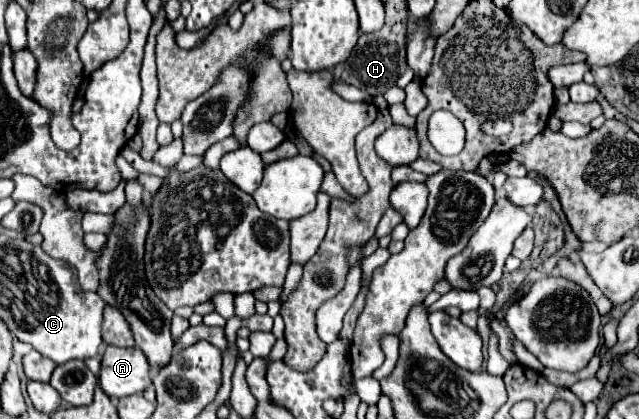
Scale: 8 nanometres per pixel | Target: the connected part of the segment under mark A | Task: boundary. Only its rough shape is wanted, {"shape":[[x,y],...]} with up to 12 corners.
{"shape":[[108,346],[100,386],[110,398],[140,394],[152,384],[136,346]]}

